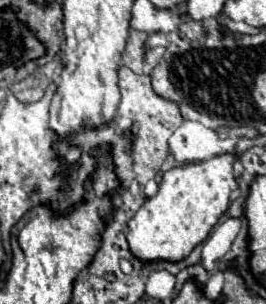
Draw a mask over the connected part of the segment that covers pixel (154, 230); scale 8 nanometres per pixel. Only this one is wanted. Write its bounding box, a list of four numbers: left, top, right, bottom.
[128,154,236,262]

